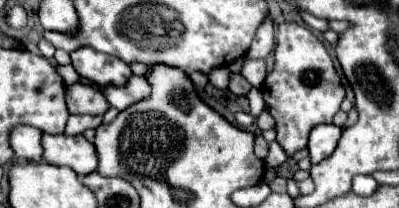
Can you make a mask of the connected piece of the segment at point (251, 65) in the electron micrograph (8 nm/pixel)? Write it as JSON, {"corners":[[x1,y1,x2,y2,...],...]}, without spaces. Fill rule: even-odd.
{"corners":[[245,60,245,62,243,62,243,68,241,68,241,74,243,74,255,88,261,88,261,84,263,84,263,80,265,80,265,74,267,74,265,60]]}

